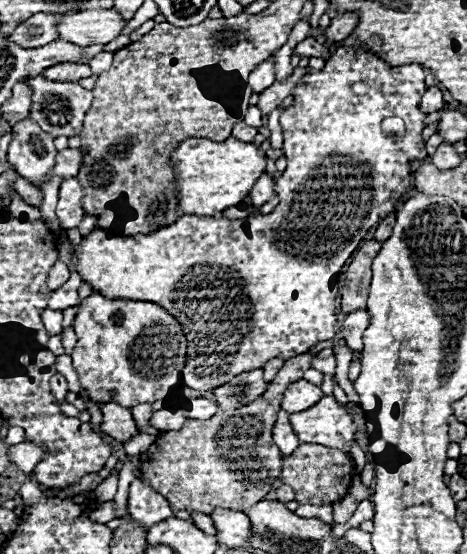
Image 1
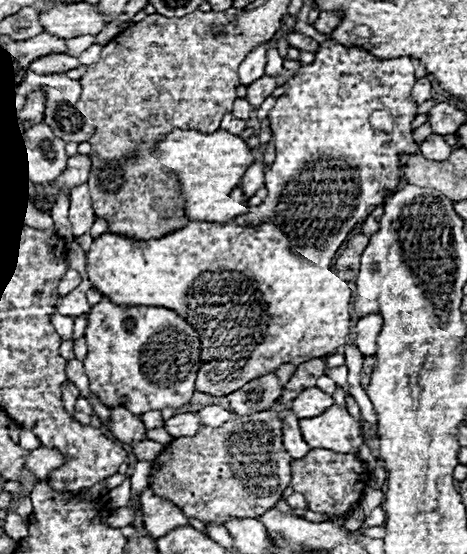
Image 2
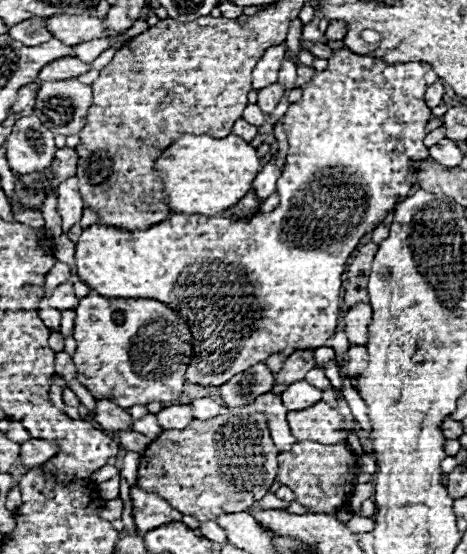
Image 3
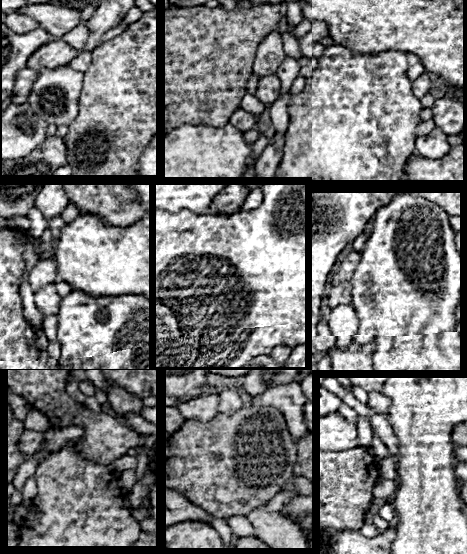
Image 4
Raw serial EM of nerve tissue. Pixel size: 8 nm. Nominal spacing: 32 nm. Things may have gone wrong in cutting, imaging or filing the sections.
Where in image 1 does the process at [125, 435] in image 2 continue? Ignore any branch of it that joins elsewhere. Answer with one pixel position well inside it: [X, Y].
[118, 423]

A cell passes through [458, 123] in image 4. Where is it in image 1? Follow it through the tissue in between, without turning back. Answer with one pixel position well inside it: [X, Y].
[454, 128]

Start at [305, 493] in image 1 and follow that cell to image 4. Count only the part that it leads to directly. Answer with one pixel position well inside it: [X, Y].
[341, 485]

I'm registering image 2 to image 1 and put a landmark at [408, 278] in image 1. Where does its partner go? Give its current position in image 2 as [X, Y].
[397, 271]

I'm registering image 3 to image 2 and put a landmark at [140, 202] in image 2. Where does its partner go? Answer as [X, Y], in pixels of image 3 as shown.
[129, 195]

